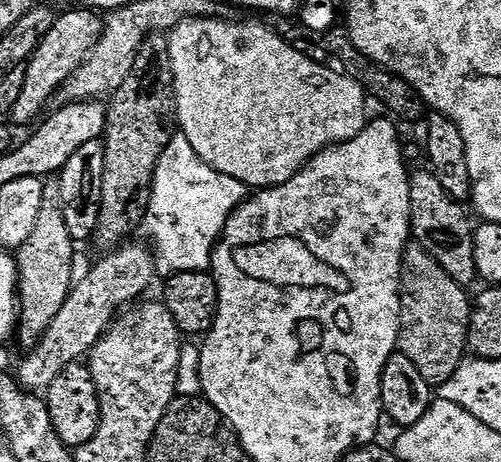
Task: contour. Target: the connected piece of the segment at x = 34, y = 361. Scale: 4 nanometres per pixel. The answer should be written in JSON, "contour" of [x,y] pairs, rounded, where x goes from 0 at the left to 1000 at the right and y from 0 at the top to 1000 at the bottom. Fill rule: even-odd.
{"contour":[[[255,524],[200,561],[166,600],[148,610],[102,716],[64,753],[32,797],[32,820],[54,846],[88,848],[136,792],[170,777],[234,686],[244,660],[257,660],[287,634],[311,597],[311,574],[297,535]]]}

